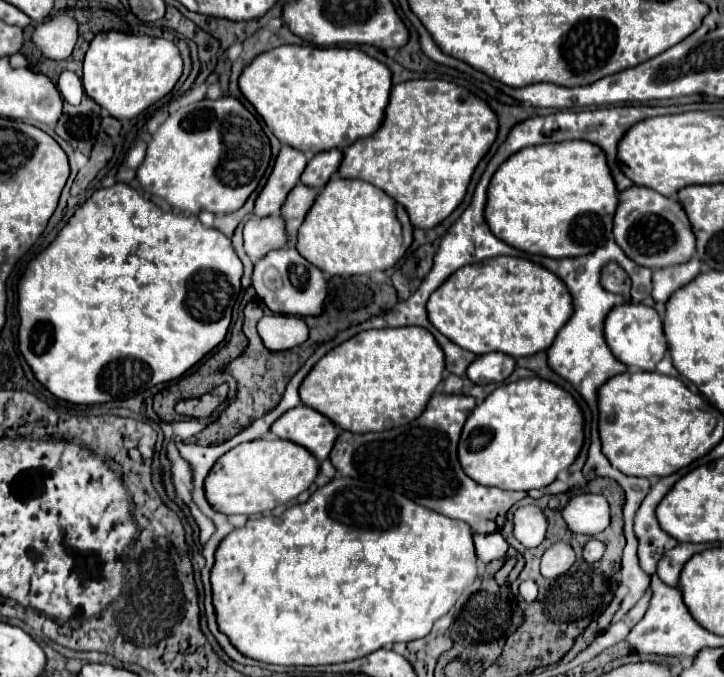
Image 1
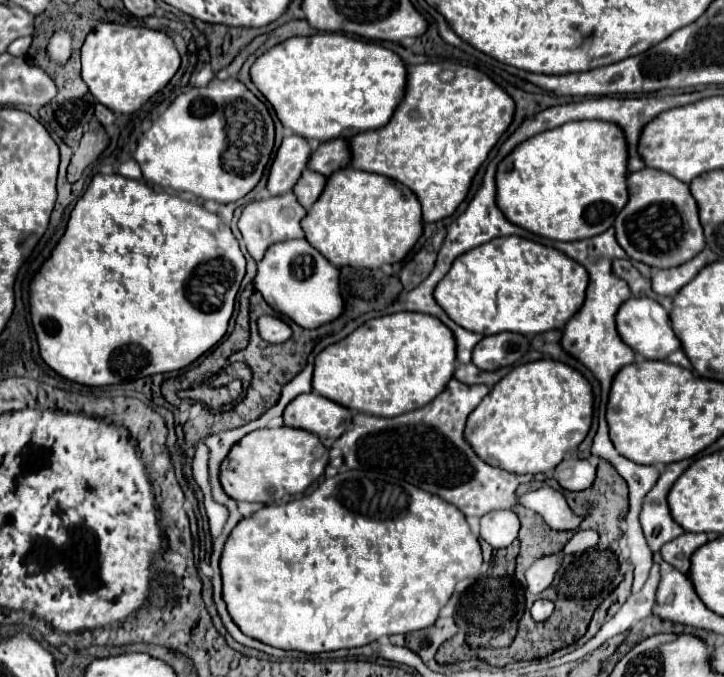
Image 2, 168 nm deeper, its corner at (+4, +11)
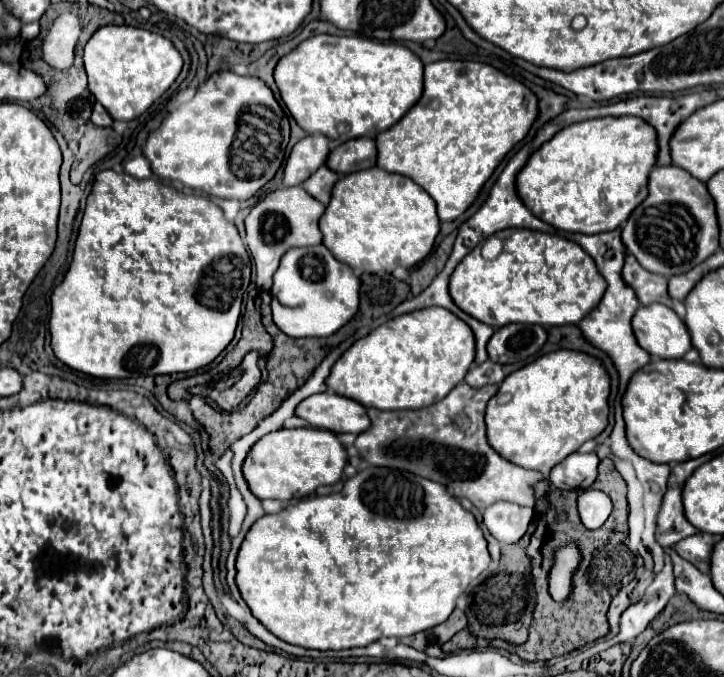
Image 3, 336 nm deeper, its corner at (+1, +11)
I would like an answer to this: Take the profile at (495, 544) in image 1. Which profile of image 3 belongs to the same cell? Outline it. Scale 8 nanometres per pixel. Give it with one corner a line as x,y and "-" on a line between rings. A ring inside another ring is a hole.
500,502
484,510
484,524
500,544
514,544
524,536
532,516
532,508

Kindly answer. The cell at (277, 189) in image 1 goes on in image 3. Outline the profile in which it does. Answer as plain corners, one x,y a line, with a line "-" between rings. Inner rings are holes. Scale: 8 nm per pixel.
320,134
304,136
298,144
294,144
286,160
282,184
286,188
300,186
312,172
316,172
324,164
328,152
330,152
330,142
326,136

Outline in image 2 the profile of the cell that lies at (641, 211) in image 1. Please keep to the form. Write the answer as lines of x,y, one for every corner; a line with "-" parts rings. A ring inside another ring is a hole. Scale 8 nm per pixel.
655,168
633,172
627,182
629,202
615,220
615,236
631,260
643,262
651,268
673,268
689,262
705,248
697,202
685,182

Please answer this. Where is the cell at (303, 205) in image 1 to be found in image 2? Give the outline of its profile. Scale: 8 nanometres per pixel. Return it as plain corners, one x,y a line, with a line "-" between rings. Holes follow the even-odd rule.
307,168
307,170
301,174
299,182
295,184
293,192
297,194
299,202
301,202
305,208
311,208
313,202
321,196
321,192
323,192
323,188
325,188
325,182
327,182
325,176
321,176
321,174
317,174
317,172
313,172
313,170

